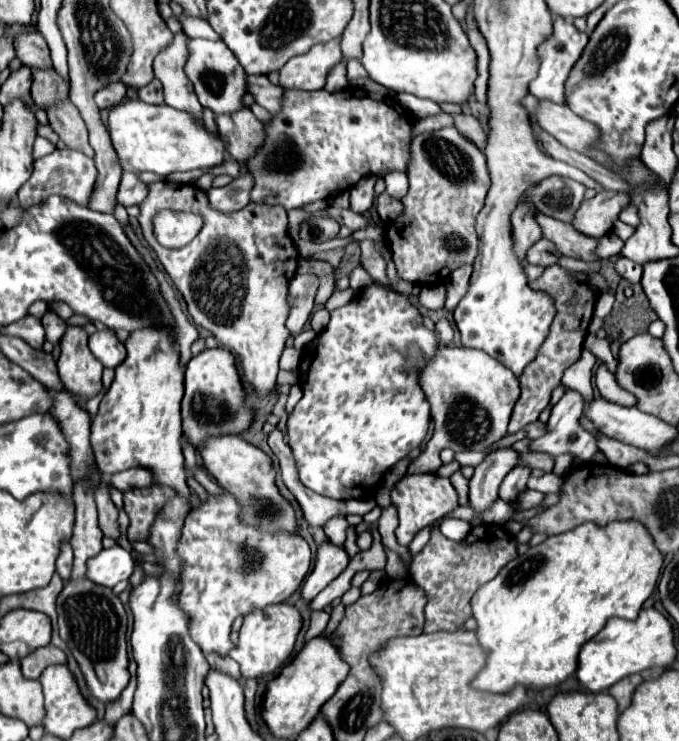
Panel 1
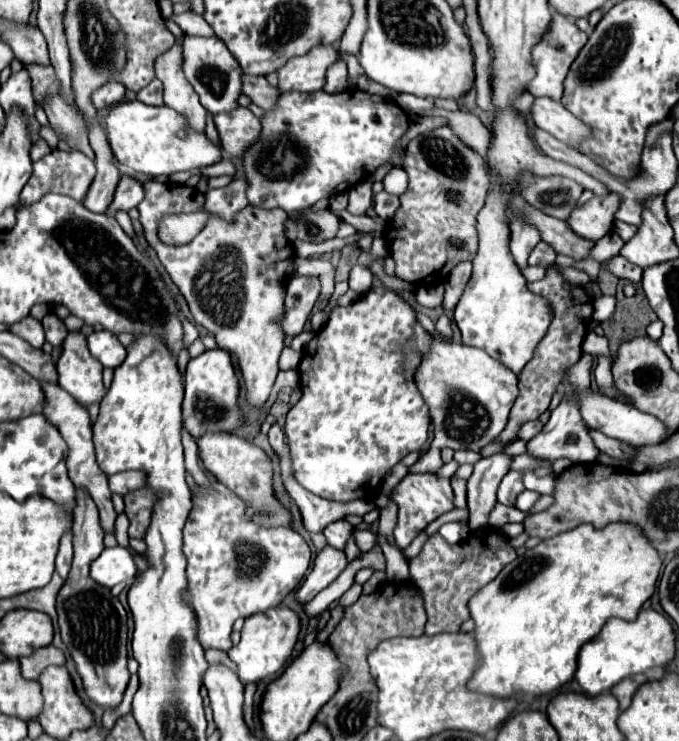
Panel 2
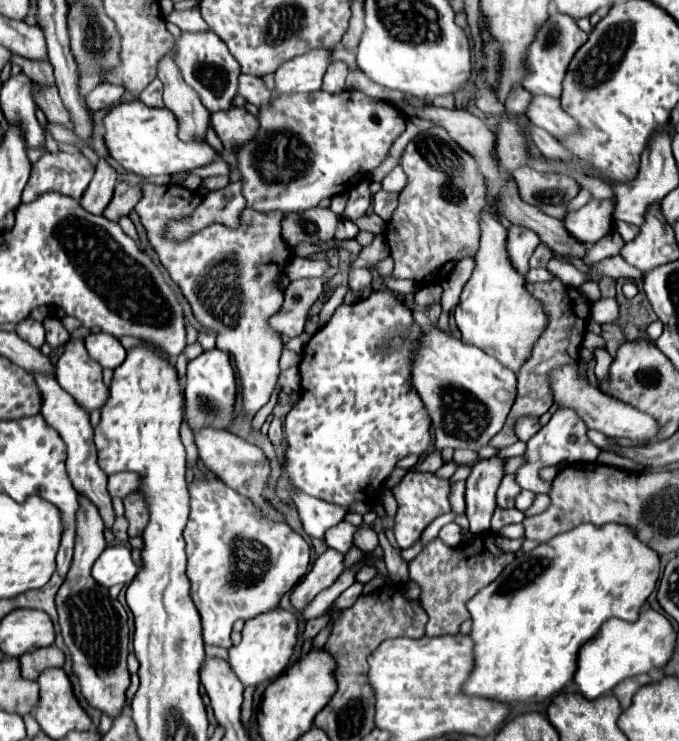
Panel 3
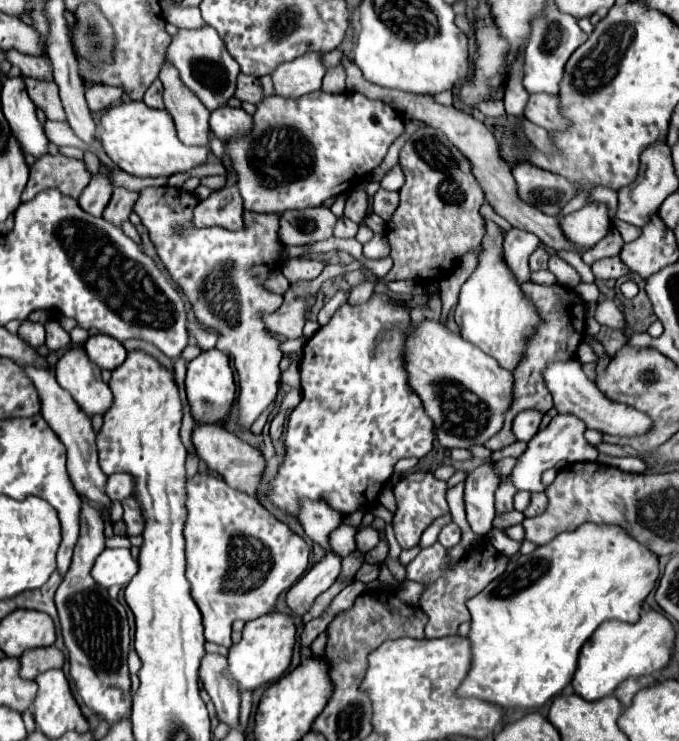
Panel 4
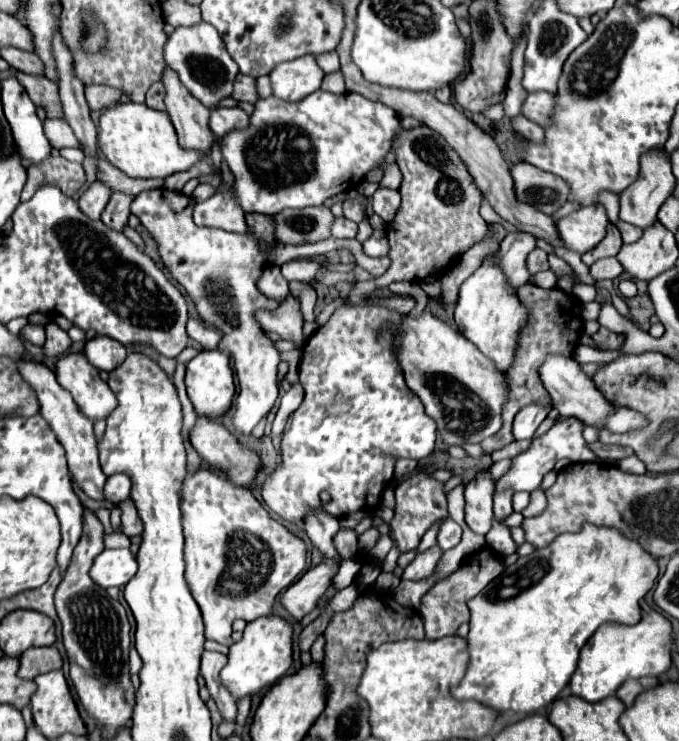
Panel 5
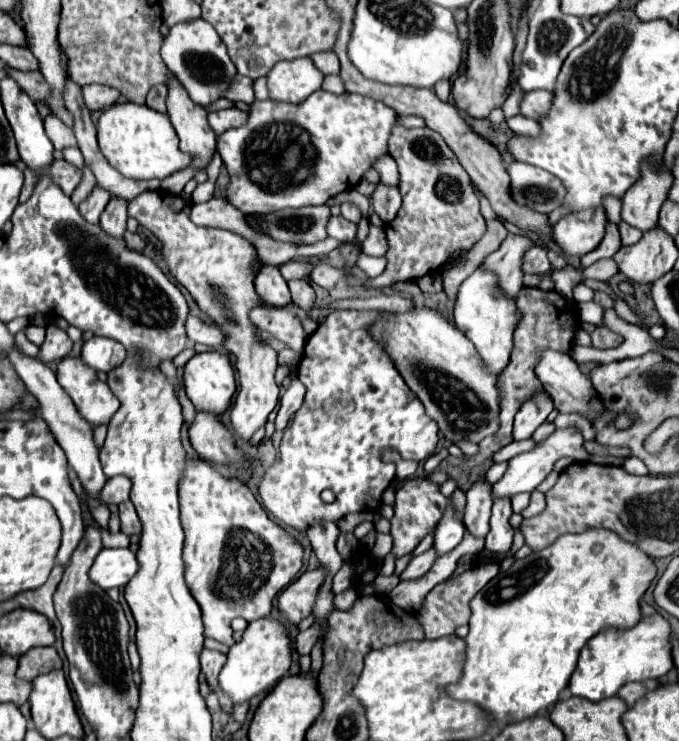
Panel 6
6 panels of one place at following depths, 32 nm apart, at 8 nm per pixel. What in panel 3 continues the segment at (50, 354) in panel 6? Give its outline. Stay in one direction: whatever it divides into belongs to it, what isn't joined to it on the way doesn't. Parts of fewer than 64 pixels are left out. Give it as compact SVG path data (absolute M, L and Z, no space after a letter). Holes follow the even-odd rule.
M48 316L42 324L44 324L44 328L46 328L46 342L48 342L52 348L60 348L60 346L64 346L64 344L68 342L70 334L68 334L68 330L62 326L60 318Z

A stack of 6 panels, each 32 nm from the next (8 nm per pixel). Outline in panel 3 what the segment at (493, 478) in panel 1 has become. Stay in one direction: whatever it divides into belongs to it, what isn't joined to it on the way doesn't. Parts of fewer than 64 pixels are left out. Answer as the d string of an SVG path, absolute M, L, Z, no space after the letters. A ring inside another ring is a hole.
M500 456L480 460L466 480L466 516L472 534L490 530L490 518L496 508L496 488L504 478L504 464L506 460Z

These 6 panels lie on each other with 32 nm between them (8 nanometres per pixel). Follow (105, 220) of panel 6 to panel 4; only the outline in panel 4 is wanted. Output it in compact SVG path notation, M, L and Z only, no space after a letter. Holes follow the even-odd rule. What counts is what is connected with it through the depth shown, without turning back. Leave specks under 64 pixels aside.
M114 188L114 194L110 198L110 204L104 208L102 218L120 226L124 220L128 220L130 212L132 212L132 204L138 200L140 194L136 192L128 192L126 188Z

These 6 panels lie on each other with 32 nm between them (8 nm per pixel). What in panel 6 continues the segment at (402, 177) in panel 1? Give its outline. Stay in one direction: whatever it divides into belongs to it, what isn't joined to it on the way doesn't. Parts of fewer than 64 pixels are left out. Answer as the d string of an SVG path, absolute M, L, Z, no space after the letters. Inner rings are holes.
M386 154L386 156L382 156L382 158L374 164L374 168L380 172L380 182L382 182L382 184L386 184L386 186L398 186L400 176L398 176L398 166L396 166L394 158L390 158L390 156Z

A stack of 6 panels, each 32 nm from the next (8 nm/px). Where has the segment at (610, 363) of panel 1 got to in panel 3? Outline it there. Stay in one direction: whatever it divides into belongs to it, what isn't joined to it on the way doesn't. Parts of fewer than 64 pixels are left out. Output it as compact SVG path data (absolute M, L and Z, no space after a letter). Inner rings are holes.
M588 332L588 334L584 336L584 342L582 342L582 346L590 348L590 352L596 352L598 348L606 350L606 342L604 342L604 338L602 338L602 336L598 336L598 334L594 334L594 332Z

